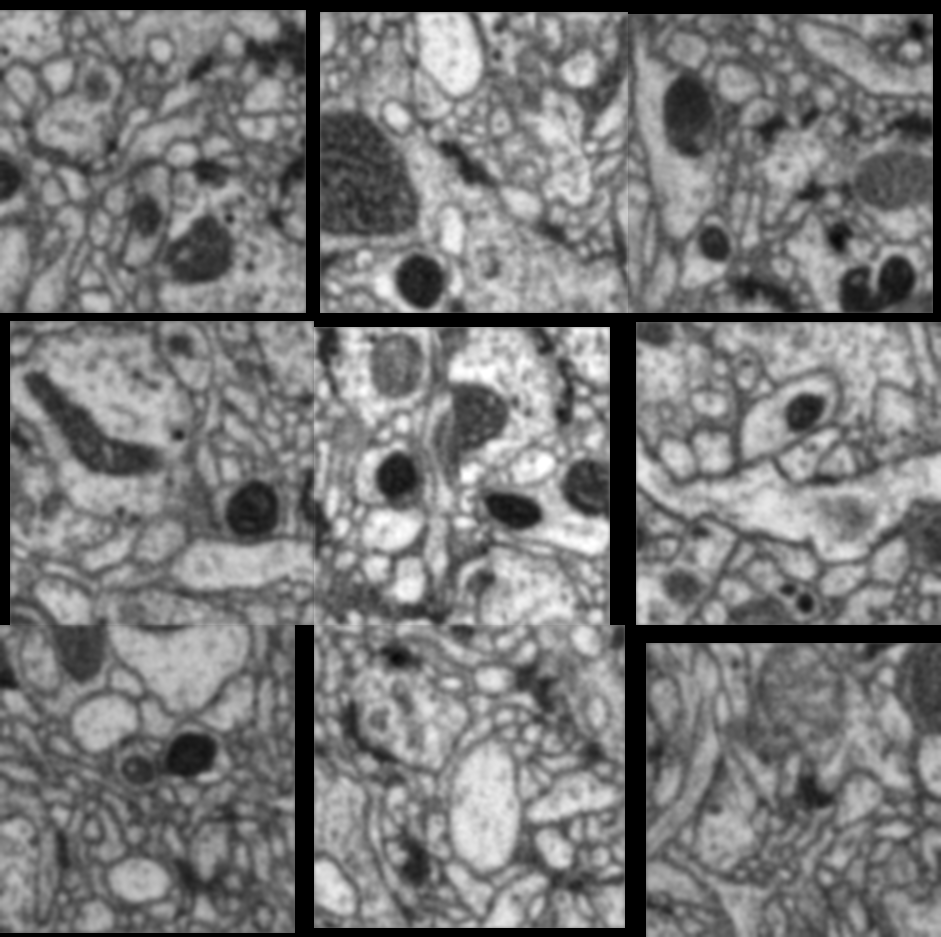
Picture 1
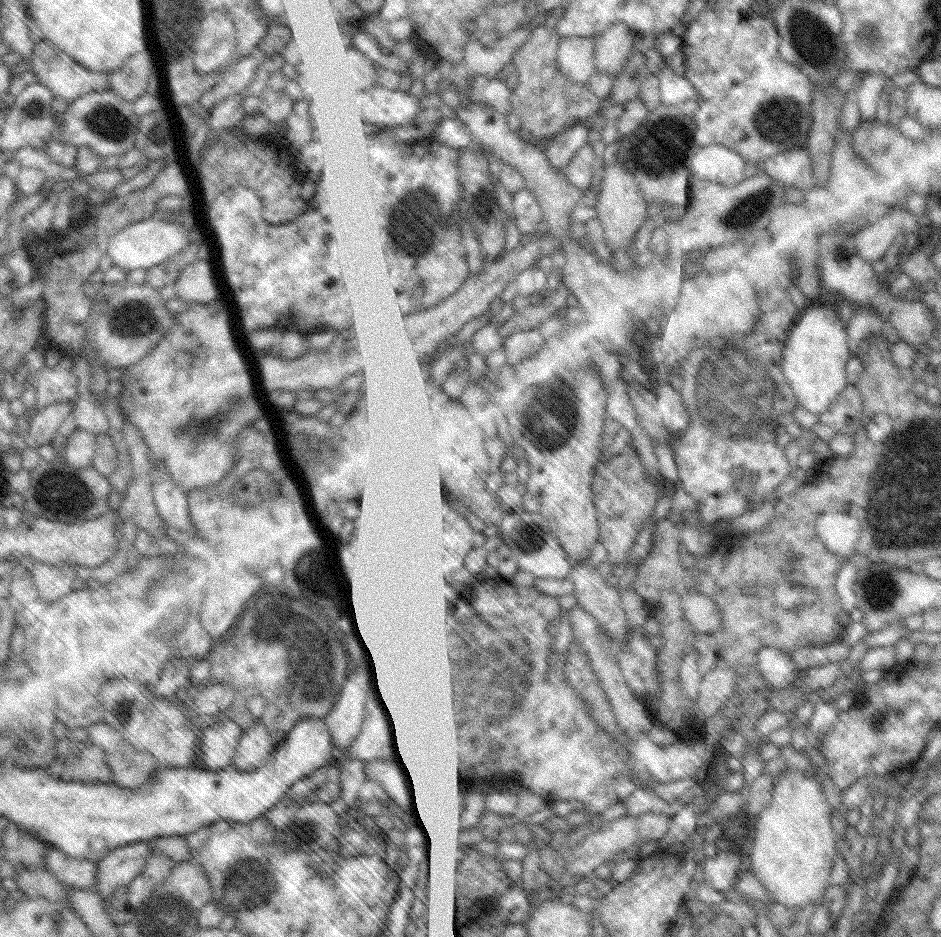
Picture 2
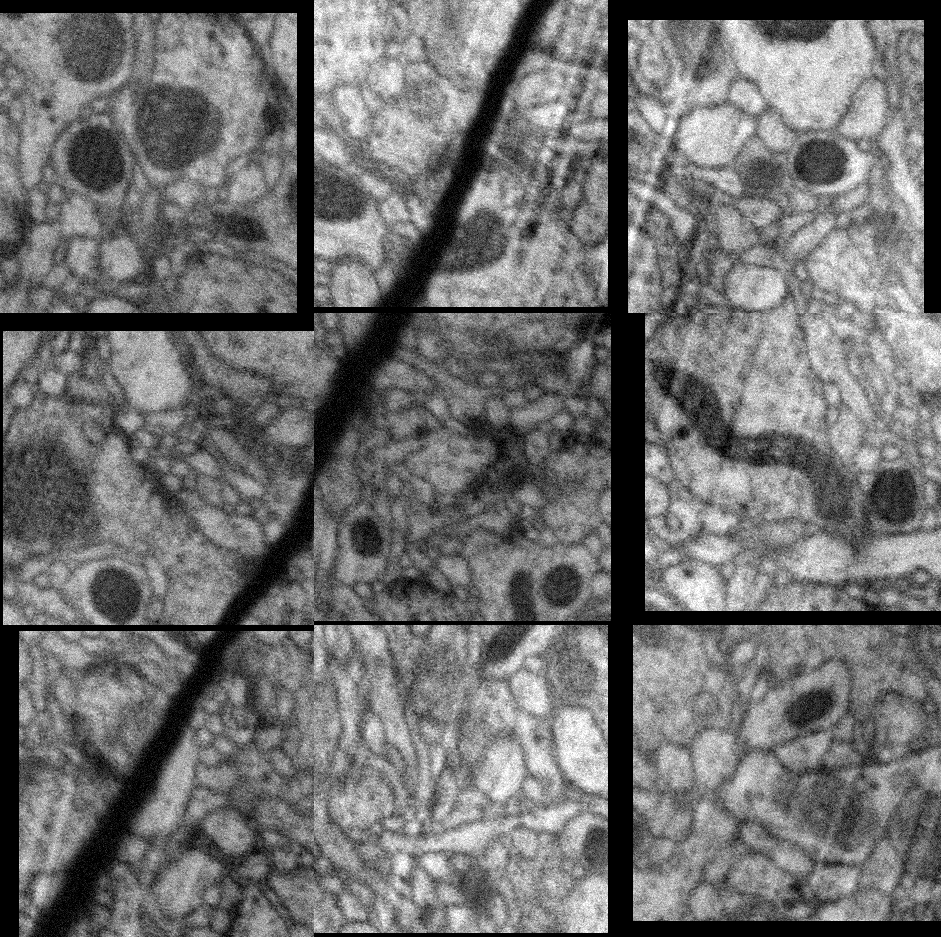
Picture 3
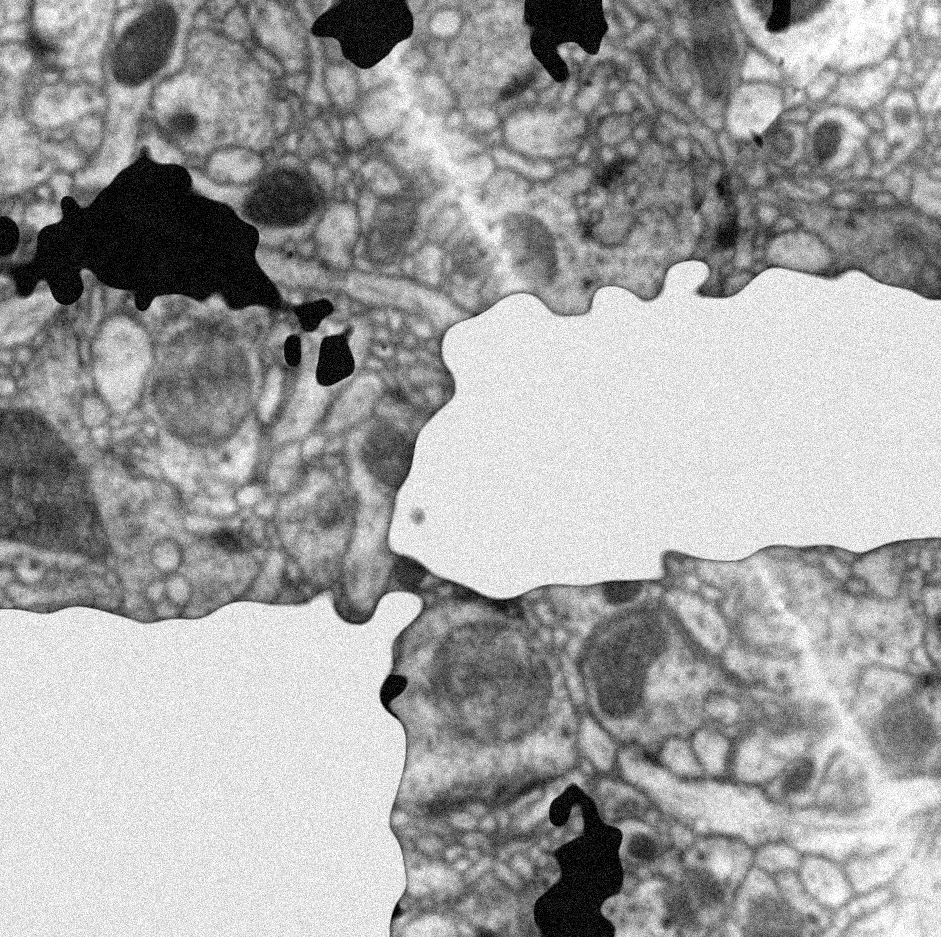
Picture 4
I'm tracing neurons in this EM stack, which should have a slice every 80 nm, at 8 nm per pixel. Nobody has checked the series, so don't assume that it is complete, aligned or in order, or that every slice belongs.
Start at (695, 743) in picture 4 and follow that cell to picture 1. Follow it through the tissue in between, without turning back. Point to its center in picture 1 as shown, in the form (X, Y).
(717, 451)

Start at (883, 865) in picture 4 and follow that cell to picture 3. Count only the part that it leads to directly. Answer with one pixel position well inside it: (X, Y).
(829, 883)

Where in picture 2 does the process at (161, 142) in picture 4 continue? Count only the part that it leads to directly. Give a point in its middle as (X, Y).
(790, 170)

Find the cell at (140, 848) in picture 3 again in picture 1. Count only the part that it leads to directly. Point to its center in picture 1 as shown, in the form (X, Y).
(474, 890)

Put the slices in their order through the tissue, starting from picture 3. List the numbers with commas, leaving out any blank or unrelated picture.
3, 1, 2, 4

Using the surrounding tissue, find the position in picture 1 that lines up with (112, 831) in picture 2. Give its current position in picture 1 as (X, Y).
(813, 532)

